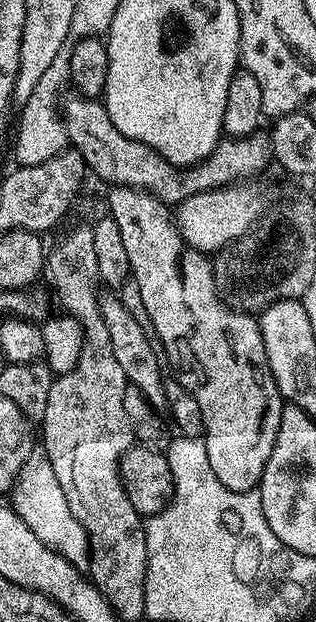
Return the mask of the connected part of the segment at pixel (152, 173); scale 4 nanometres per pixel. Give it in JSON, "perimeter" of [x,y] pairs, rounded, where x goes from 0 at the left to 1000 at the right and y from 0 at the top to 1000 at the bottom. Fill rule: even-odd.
{"perimeter":[[[253,151],[228,153],[215,161],[209,156],[193,167],[199,206],[212,211],[222,236],[259,248],[278,272],[291,278],[304,277],[339,294],[339,299],[405,296],[418,302],[456,302],[465,309],[487,312],[503,322],[525,325],[532,330],[554,331],[563,330],[570,322],[598,318],[627,309],[658,309],[665,302],[709,302],[718,296],[766,291],[772,286],[804,285],[794,283],[804,277],[826,275],[845,262],[854,265],[864,257],[854,223],[842,217],[810,215],[801,219],[696,223],[693,233],[674,241],[674,248],[661,248],[639,264],[557,267],[538,264],[509,246],[484,241],[465,232],[449,232],[396,215],[383,215],[383,209],[370,209],[370,203],[358,203],[358,190],[345,190],[339,172],[329,170],[323,159]]]}

